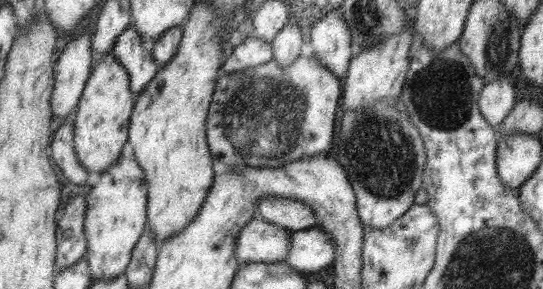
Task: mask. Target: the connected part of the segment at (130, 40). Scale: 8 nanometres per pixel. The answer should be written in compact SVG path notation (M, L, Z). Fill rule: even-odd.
M133 27L125 28L117 36L111 53L130 77L130 89L135 95L141 94L160 71L152 57L150 46L143 43L140 33Z

